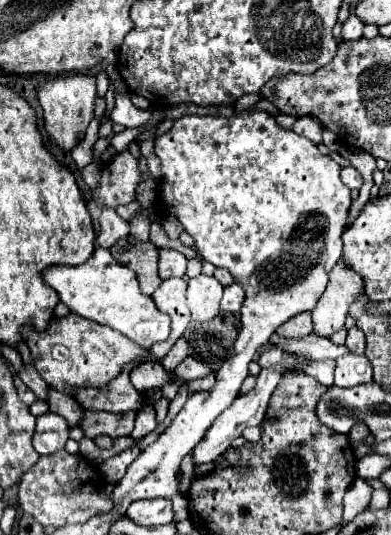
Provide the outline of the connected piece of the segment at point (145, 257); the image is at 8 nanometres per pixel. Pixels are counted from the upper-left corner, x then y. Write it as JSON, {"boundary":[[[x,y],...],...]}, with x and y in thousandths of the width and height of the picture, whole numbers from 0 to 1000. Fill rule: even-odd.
{"boundary":[[[338,437],[322,445],[307,445],[281,471],[292,482],[338,501],[353,512],[358,538],[368,550],[389,550],[409,535],[409,516],[404,516],[404,464],[389,452],[348,452]]]}

